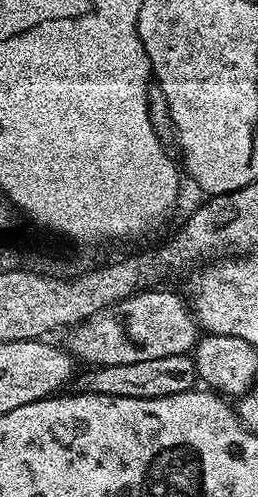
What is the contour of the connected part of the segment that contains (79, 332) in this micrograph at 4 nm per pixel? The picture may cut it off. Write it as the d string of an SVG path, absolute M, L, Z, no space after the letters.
M146 289L111 305L106 311L95 313L78 323L67 342L70 352L85 365L106 367L107 365L135 365L135 361L155 361L155 357L188 355L194 350L199 338L199 324L193 308L184 298L165 289Z

